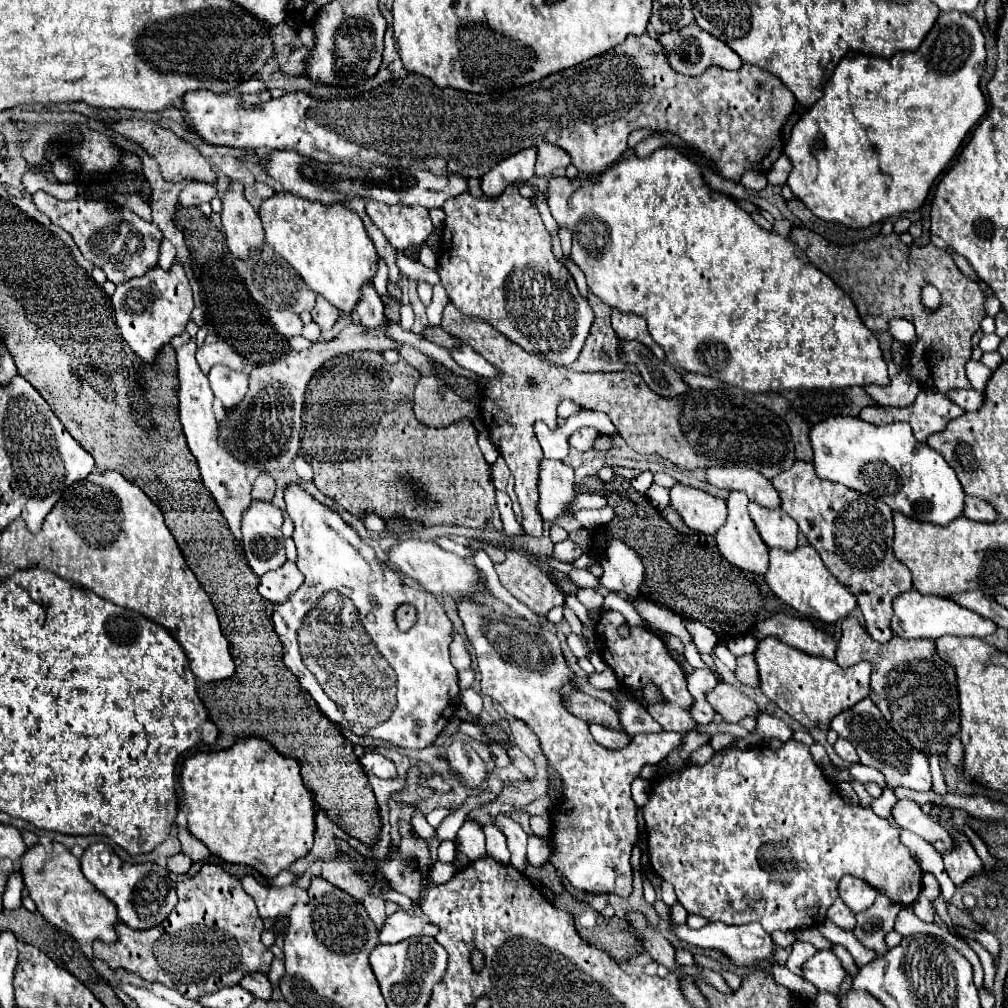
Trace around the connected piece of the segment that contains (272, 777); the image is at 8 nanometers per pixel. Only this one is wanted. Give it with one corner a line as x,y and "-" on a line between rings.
239,740
221,752
201,752
183,764
179,778
179,808
187,812
187,830
201,840
213,856
255,868
265,878
275,878
283,868
305,856
313,846
315,804
305,788
297,762
281,756
265,740

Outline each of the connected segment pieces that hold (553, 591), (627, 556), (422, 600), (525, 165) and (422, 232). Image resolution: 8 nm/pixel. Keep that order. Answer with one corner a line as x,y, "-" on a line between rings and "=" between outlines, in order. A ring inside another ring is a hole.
507,552
507,560
495,564
503,588
539,616
547,616
551,608
564,605
563,594
552,580
525,556
=
611,540
607,552
601,560
605,574
601,576
601,586
605,590
621,590
637,598
643,582
643,562
635,552
629,552
629,546
619,540
=
289,484
285,488
285,504
295,524
293,540
299,552
297,566
303,568
305,574
305,582
295,594
315,602
323,594
339,594
337,590
341,590
353,600
361,612
363,626
397,674
397,704
389,716
393,744
417,750
431,746
451,720
459,700
457,670
449,662
453,624
443,606
433,594
399,582
399,572
389,572
389,568
375,558
373,548
365,544
337,512
317,502
303,488
-
403,604
413,604
417,608
417,620
409,632
401,632
395,624
395,610
=
525,148
517,154
513,154
509,160
503,160
501,164
497,164
497,168
491,168
481,178
483,194
493,200
493,198
501,196
509,184
527,182
529,178
533,178
535,160
537,160
535,148
=
365,200
371,220
383,230
393,248
405,250
423,244
433,232
429,210
421,206
389,206
377,200

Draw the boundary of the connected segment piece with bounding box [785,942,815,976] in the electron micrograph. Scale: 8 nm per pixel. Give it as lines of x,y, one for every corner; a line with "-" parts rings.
795,942
793,944
793,950
785,962
785,966
789,966
789,970
797,976
801,976
801,966
809,960
809,956
813,956
815,952
815,946
809,944
809,942

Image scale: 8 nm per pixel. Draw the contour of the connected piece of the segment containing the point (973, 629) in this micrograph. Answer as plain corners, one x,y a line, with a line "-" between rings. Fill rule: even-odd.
917,590
903,592
893,600
893,618
891,618
889,626
901,638
929,638
929,640
937,640
945,634
983,638
983,636
989,636
991,632
995,632
995,626
991,624
991,620
985,620
983,616
979,616
967,608
961,608
959,604
955,604
949,598
921,594

